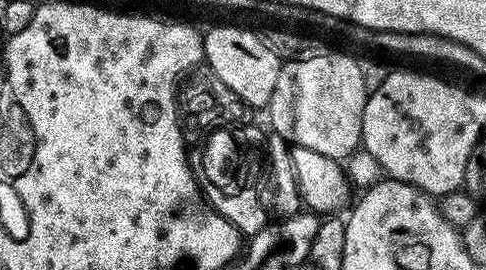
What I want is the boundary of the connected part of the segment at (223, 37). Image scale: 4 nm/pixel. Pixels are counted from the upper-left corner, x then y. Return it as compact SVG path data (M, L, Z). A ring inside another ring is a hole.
M212 27L209 31L205 30L203 32L203 37L204 63L207 70L213 71L222 81L222 85L234 89L234 93L249 108L267 108L270 97L274 93L274 84L278 82L278 73L282 66L282 60L267 48L265 40L260 35L258 37L254 32L247 31L244 27Z

